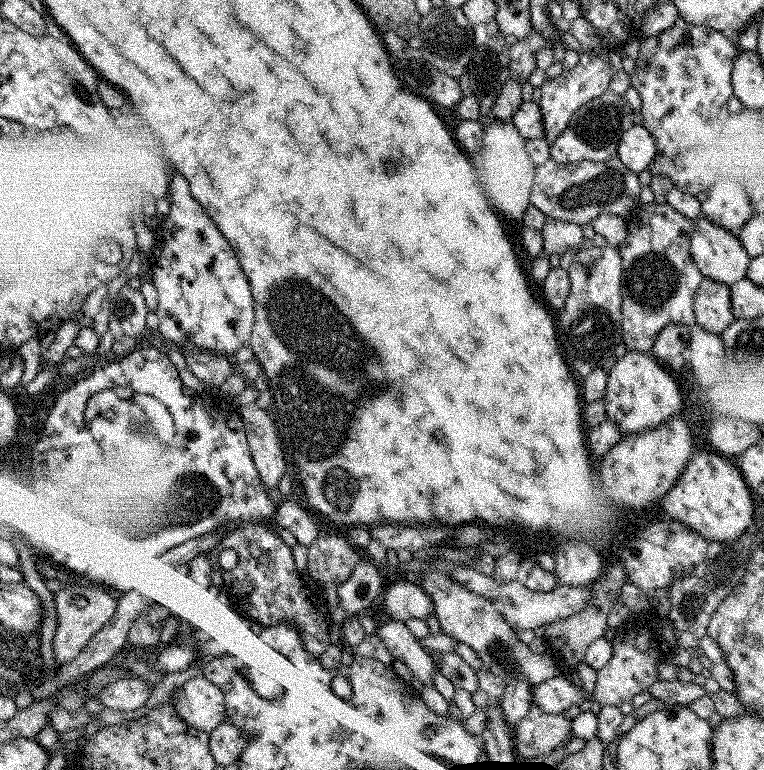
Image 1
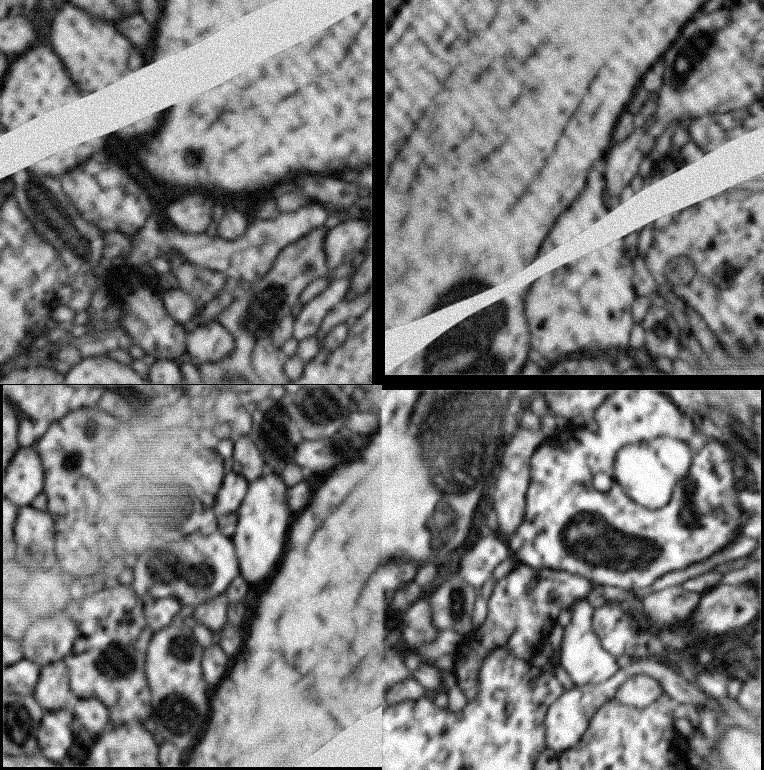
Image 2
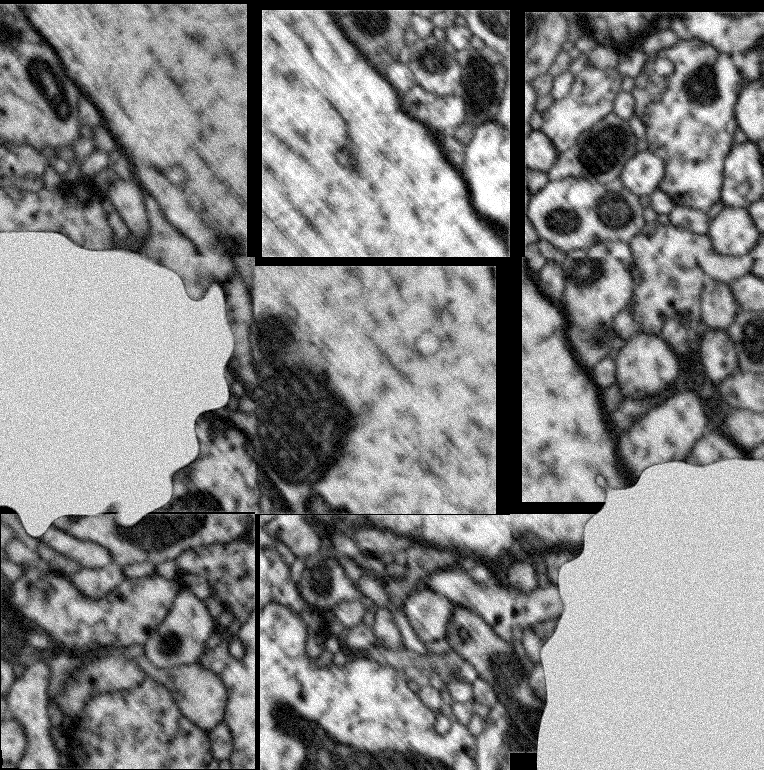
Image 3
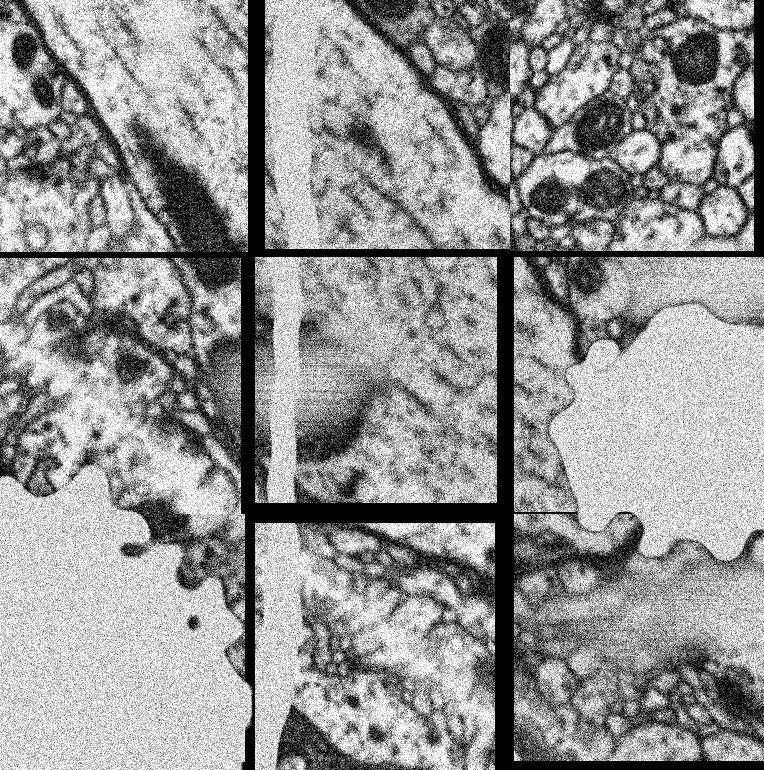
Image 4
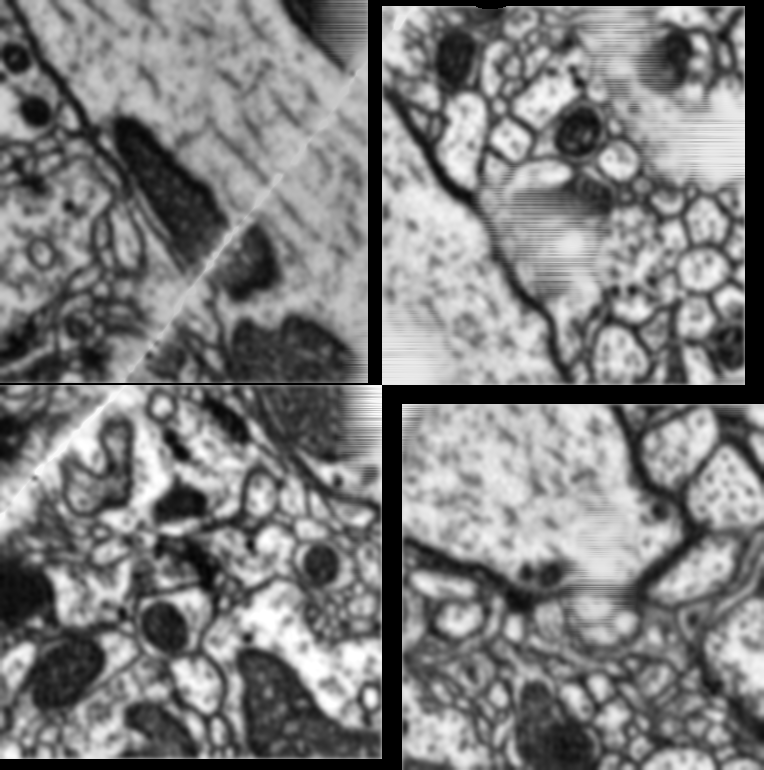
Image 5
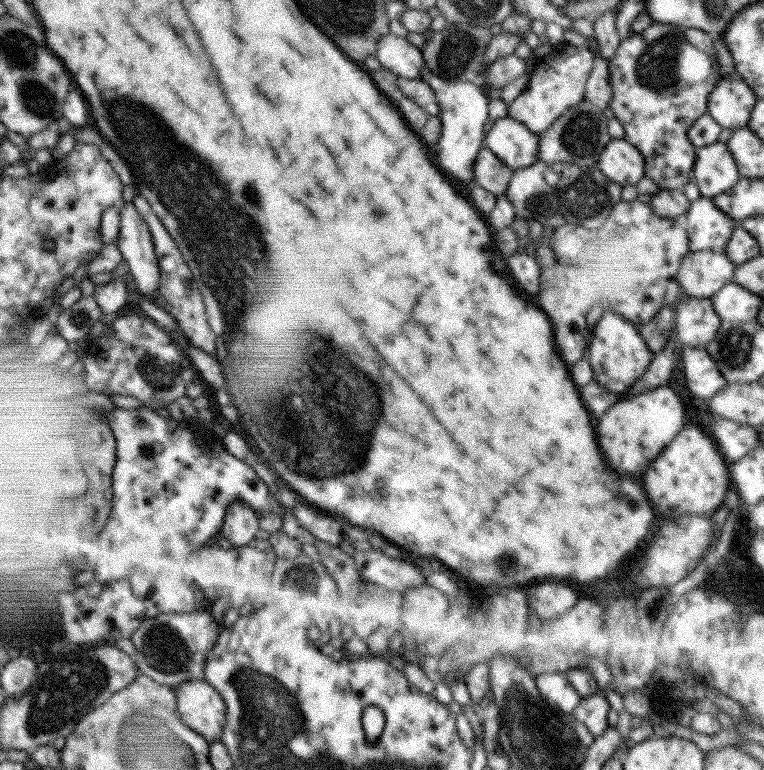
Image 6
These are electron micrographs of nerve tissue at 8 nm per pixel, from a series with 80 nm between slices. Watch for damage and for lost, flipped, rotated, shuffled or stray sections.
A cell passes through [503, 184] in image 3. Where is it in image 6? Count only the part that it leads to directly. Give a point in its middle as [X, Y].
[463, 107]

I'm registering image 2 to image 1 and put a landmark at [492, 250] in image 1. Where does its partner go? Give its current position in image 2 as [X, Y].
[274, 630]

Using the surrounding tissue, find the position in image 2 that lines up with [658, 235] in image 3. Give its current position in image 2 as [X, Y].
[118, 596]

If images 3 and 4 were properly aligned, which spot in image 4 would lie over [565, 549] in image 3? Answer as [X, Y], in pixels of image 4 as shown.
[582, 552]

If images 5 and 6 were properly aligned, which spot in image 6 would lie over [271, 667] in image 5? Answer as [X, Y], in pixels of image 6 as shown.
[275, 689]

